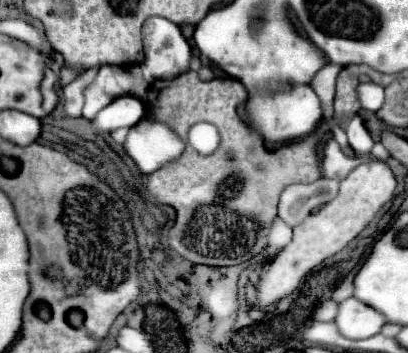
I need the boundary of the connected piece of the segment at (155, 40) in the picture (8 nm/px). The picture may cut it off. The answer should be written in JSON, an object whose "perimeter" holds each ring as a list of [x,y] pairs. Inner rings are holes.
{"perimeter":[[[151,17],[143,25],[143,77],[153,83],[157,79],[175,79],[185,73],[191,63],[191,47],[181,29],[163,19]]]}

